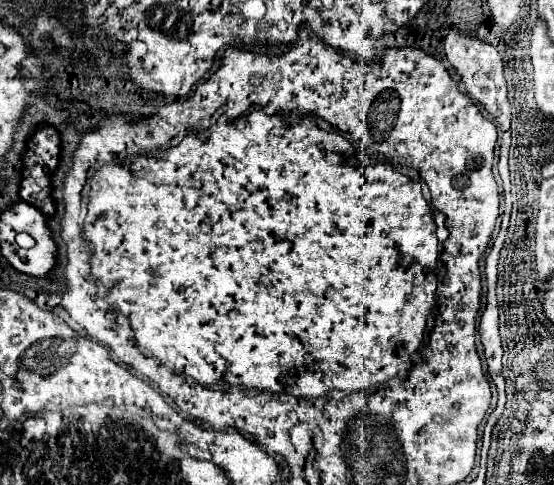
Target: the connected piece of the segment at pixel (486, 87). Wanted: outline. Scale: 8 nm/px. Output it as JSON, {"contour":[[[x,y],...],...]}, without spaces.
{"contour":[[[451,31],[445,37],[445,55],[447,55],[449,63],[461,75],[469,97],[479,101],[493,117],[505,117],[505,113],[511,113],[511,107],[507,101],[507,83],[503,77],[503,63],[501,63],[499,51],[493,45],[489,45],[483,39]]]}

